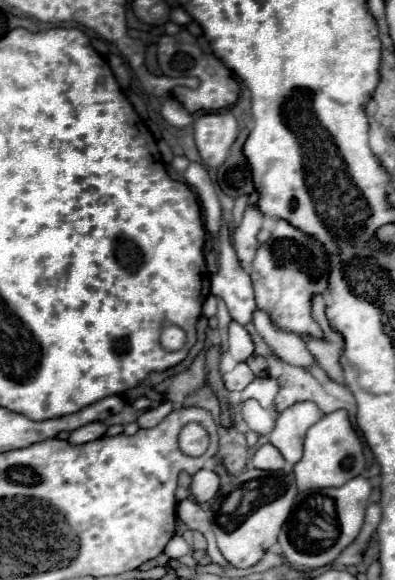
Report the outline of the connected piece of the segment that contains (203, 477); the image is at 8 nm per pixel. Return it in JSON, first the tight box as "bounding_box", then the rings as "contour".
{"bounding_box":[191,469,219,503],"contour":[[[201,469],[193,475],[191,483],[191,497],[197,503],[205,503],[213,499],[219,491],[219,475],[213,469]]]}

